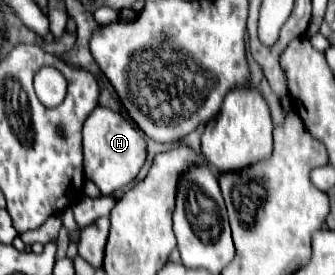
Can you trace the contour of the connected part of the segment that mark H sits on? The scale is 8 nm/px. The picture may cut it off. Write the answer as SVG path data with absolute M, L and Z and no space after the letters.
M97 105L83 125L83 153L85 177L93 181L103 195L111 195L137 177L147 157L147 141L129 117L109 107Z

